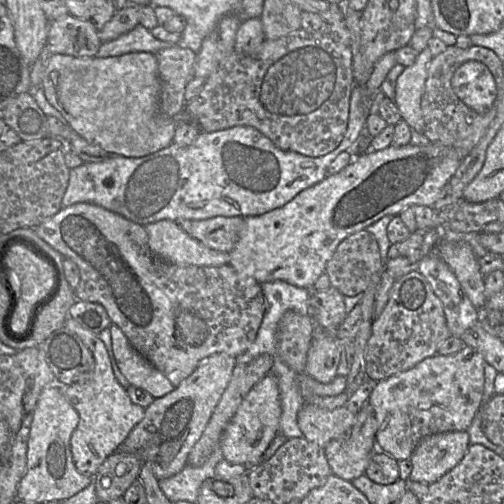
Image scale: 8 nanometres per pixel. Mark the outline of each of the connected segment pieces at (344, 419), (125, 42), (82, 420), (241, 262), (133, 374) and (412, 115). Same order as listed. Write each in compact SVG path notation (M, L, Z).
M304 403L297 416L303 436L323 448L333 439L349 437L355 419L345 406L327 410L309 403Z
M137 25L131 31L115 40L102 43L96 56L99 58L107 58L132 52L156 54L158 51L172 45L174 44L156 39L148 29L142 25Z
M67 315L64 326L83 341L95 360L95 371L89 381L72 383L62 390L79 414L79 423L71 436L73 462L80 473L94 477L106 458L118 449L130 431L143 419L145 408L133 403L127 390L116 379L104 342L70 315Z
M435 143L426 146L390 145L383 150L358 154L340 172L327 175L321 182L302 190L284 206L260 216L245 217L239 239L229 252L229 265L240 275L253 278L260 284L280 280L296 287L311 289L324 273L337 246L345 238L384 216L399 215L408 206L433 206L441 189L455 173L461 160L453 148Z
M115 324L110 326L112 350L117 365L130 385L149 392L154 399L174 390L174 385L129 342Z
M426 47L418 53L415 62L405 67L395 84L394 102L401 117L410 128L424 132L424 119L421 111L421 98L427 78L427 68L433 58Z

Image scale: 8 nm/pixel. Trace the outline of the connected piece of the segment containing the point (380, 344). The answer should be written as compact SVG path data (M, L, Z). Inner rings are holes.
M418 270L410 271L394 281L387 304L382 313L372 322L371 329L371 336L365 351L365 373L366 378L374 382L406 371L425 358L435 356L440 344L450 336L442 303Z

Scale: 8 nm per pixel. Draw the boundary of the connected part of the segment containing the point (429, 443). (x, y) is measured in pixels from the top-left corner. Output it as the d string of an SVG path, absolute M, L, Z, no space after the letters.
M467 431L424 437L410 457L412 470L408 480L428 484L438 481L462 460L469 446Z

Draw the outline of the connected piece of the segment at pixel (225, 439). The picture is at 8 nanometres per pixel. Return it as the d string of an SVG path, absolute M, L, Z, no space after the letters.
M272 372L247 393L220 439L223 458L231 463L254 467L259 464L270 442L279 432L281 401L276 375Z

